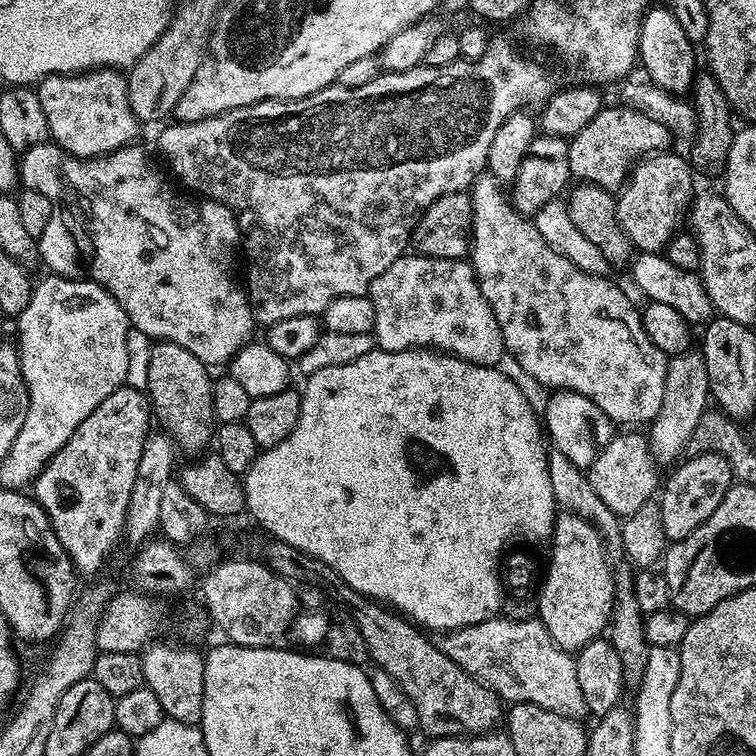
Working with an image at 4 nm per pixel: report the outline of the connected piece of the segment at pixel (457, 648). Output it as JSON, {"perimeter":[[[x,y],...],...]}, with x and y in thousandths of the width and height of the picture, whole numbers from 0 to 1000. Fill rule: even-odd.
{"perimeter":[[[652,817],[627,828],[603,831],[575,843],[577,856],[620,894],[646,906],[663,927],[705,931],[746,947],[774,946],[770,911],[765,909],[765,886],[758,864],[745,862],[728,844],[713,817],[668,820]]]}

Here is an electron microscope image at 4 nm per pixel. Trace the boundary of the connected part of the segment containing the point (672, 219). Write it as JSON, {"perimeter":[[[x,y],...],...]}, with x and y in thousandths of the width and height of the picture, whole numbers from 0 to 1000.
{"perimeter":[[[880,198],[851,208],[831,229],[831,237],[815,259],[817,294],[833,315],[843,335],[877,335],[888,317],[896,316],[899,300],[906,300],[918,263],[915,228],[918,222],[890,198]]]}

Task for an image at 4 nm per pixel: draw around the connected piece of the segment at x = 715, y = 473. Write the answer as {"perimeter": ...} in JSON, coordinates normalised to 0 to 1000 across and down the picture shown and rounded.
{"perimeter":[[[950,601],[910,603],[889,622],[889,631],[877,636],[870,665],[876,675],[876,701],[881,701],[881,712],[886,717],[893,717],[918,706],[918,701],[923,701],[923,696],[929,696],[929,690],[934,690],[934,685],[950,675],[950,664],[955,664],[968,644],[971,631],[966,611]]]}

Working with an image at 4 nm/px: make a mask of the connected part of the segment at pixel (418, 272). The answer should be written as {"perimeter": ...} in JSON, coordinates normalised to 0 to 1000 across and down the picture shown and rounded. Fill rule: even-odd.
{"perimeter":[[[554,336],[528,339],[495,370],[489,390],[495,399],[491,442],[496,446],[501,464],[530,466],[538,460],[575,463],[620,476],[623,481],[635,481],[639,487],[660,483],[660,476],[668,475],[669,462],[659,421],[653,421],[653,410],[648,399],[643,399],[630,372],[630,360],[618,343],[591,344]]]}

